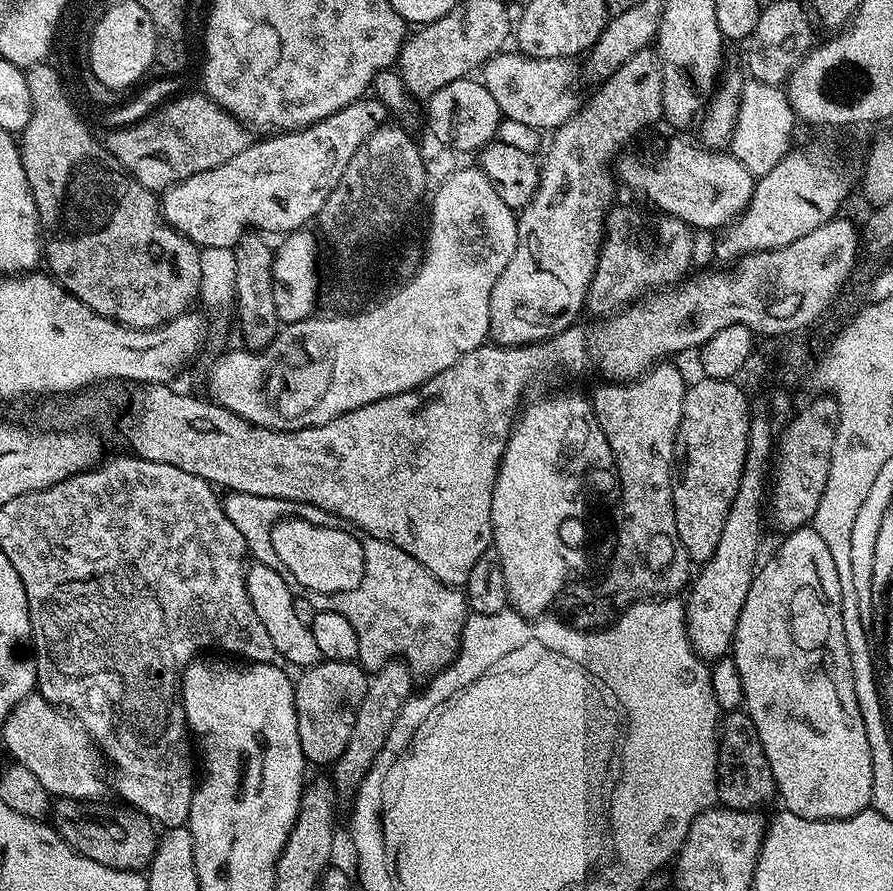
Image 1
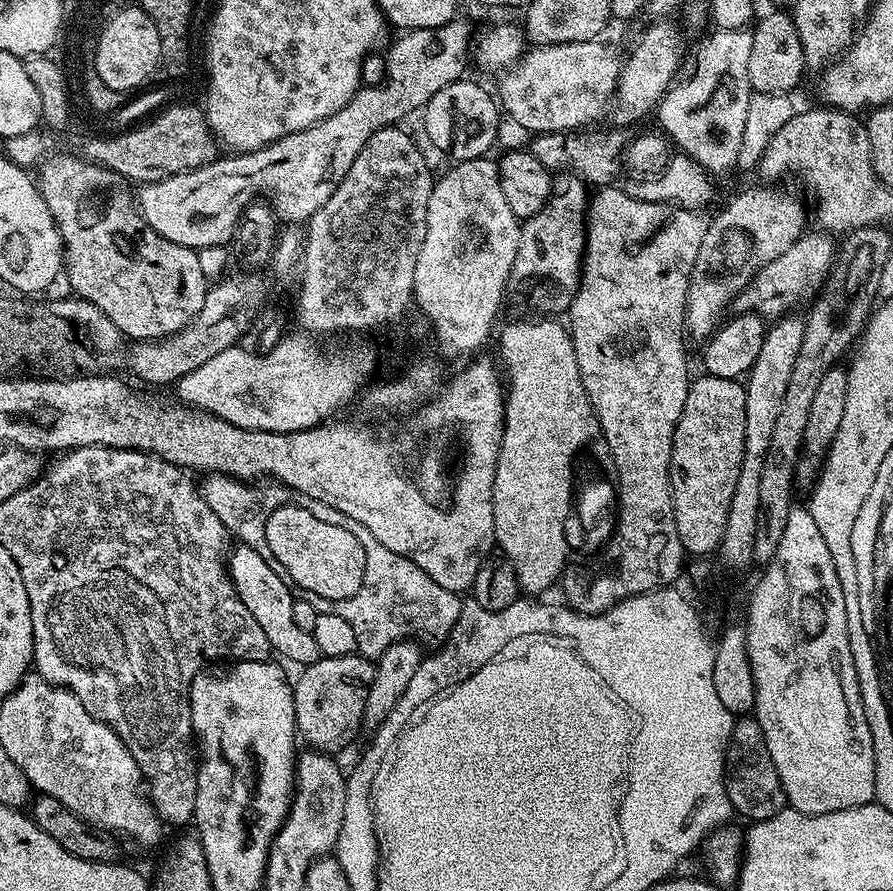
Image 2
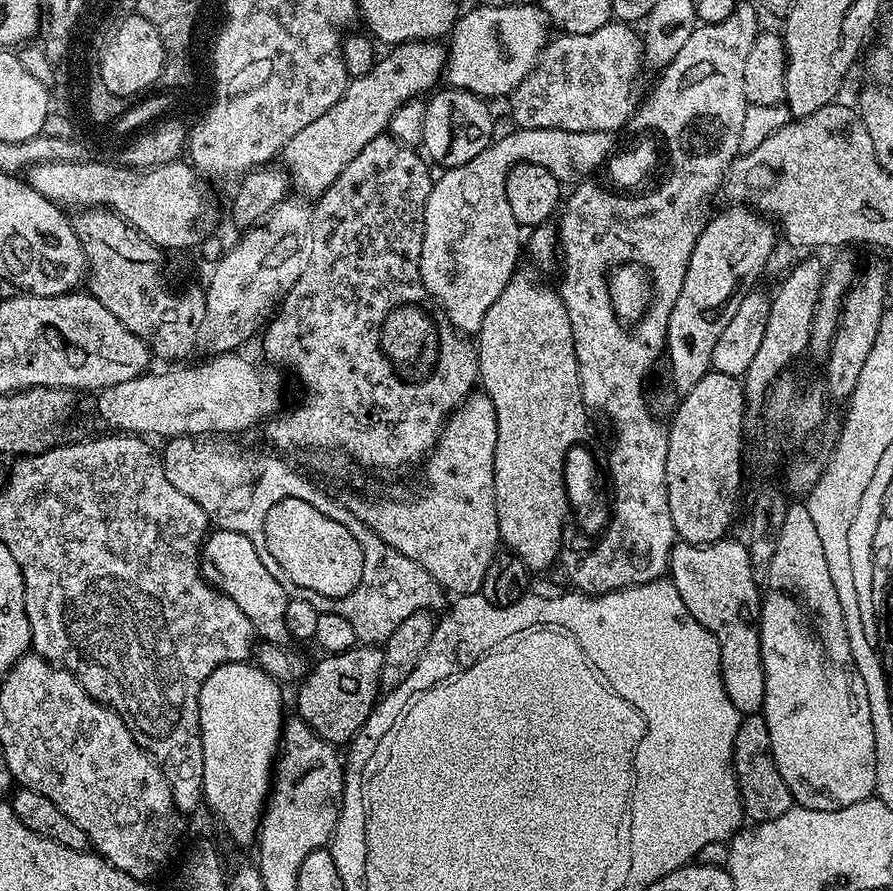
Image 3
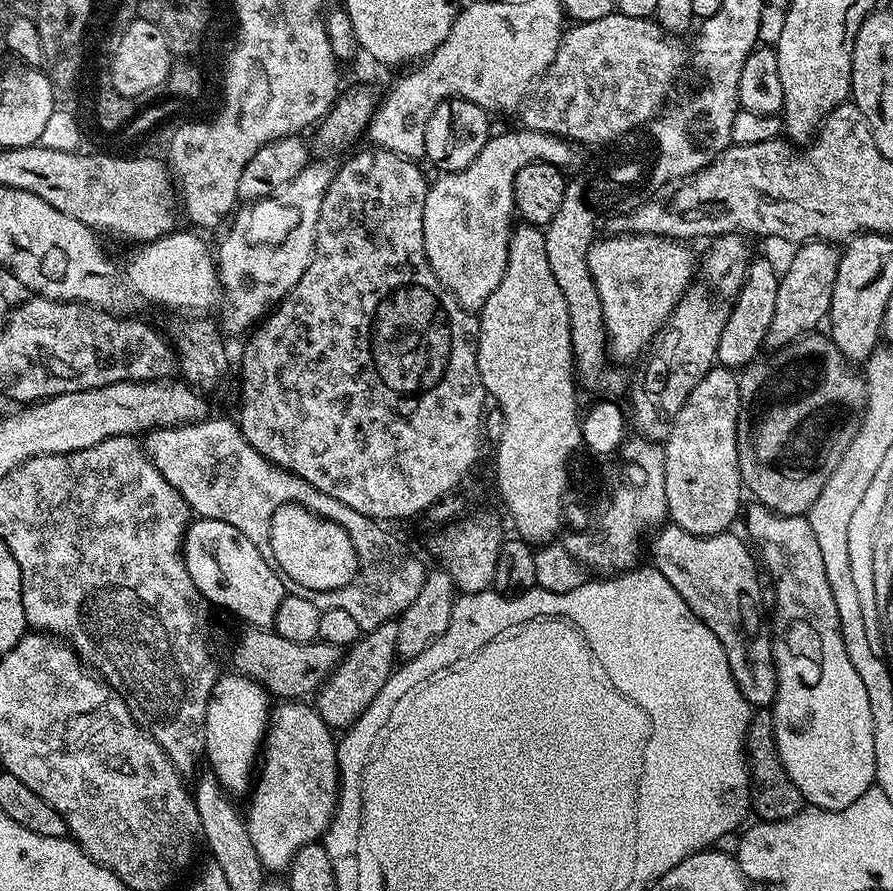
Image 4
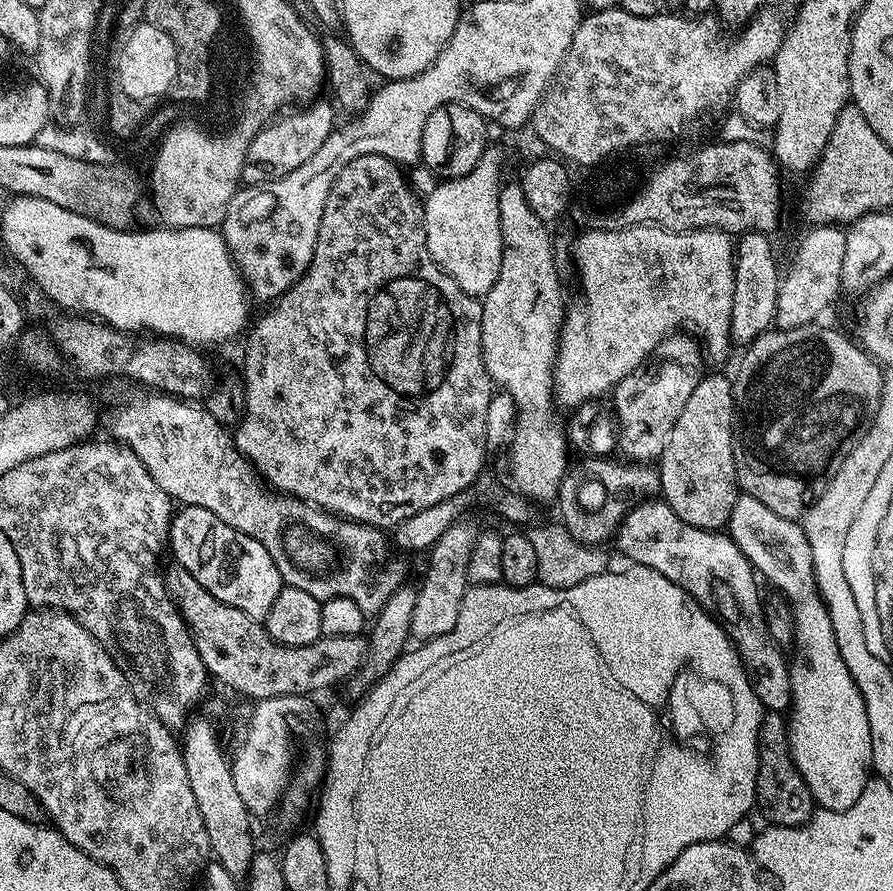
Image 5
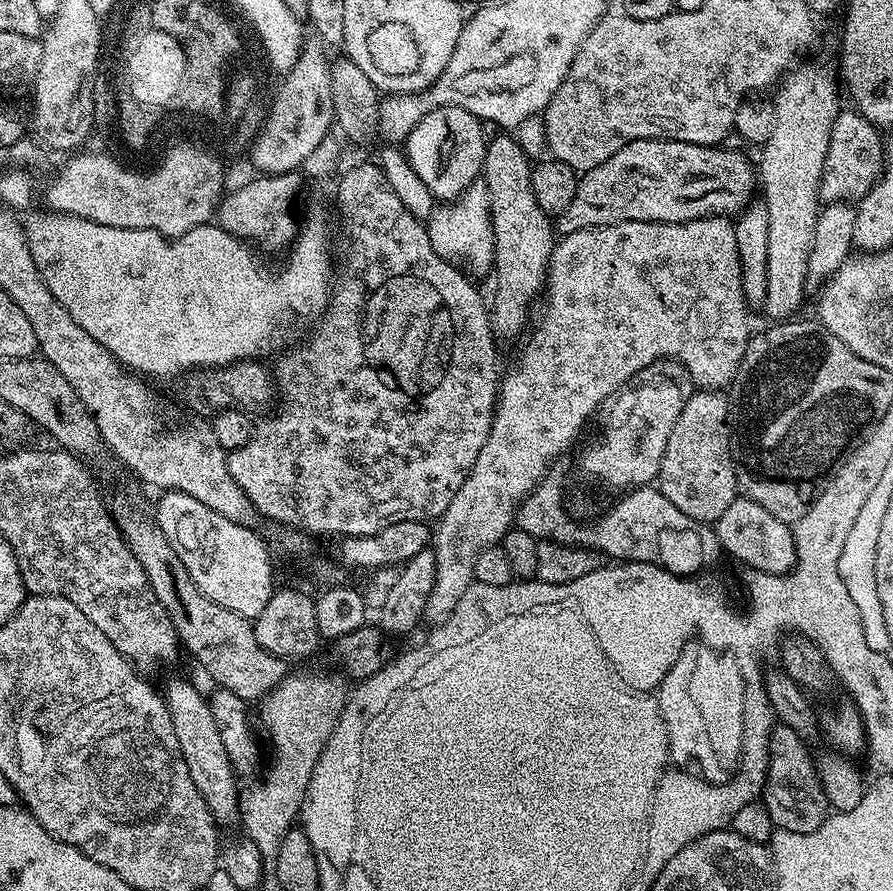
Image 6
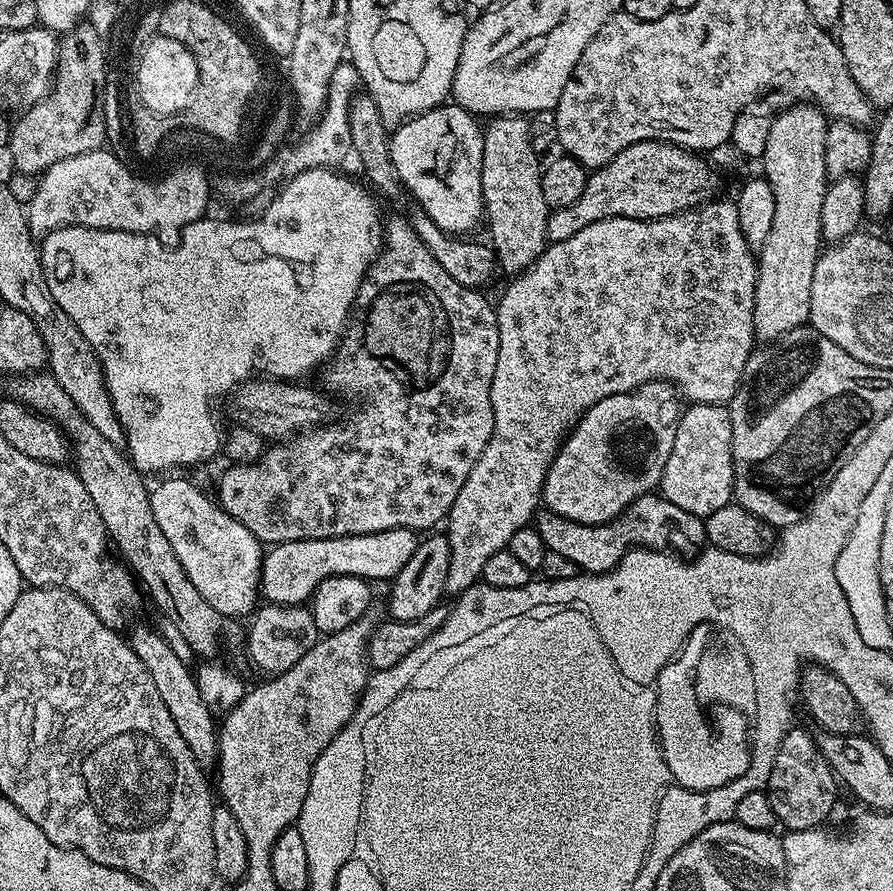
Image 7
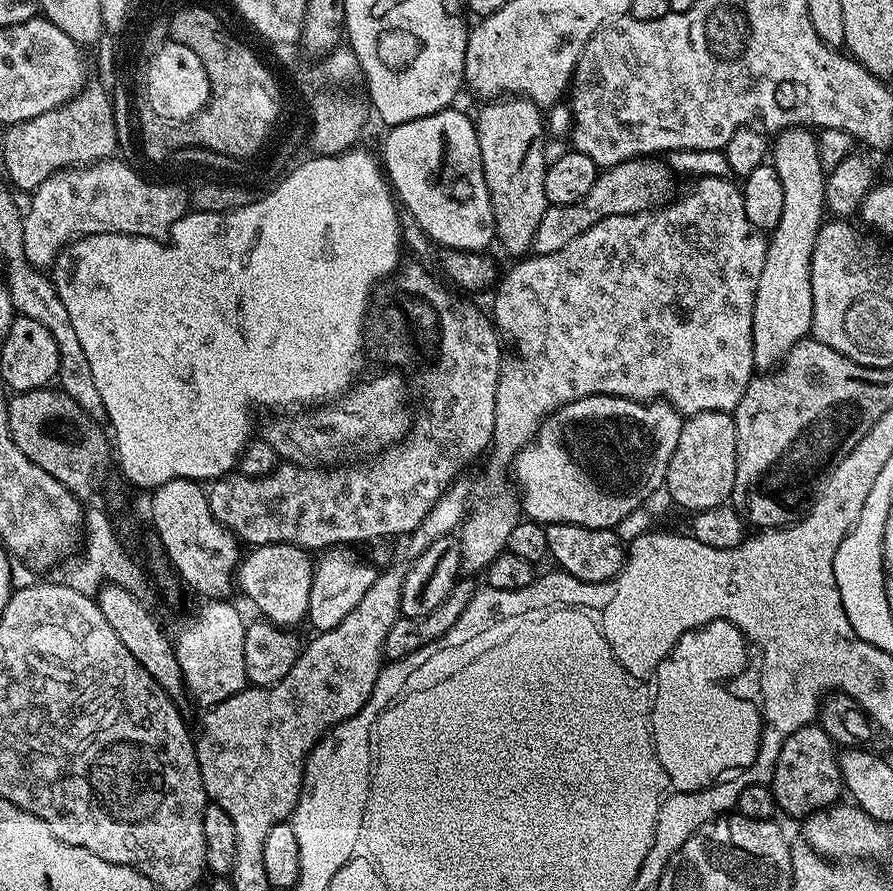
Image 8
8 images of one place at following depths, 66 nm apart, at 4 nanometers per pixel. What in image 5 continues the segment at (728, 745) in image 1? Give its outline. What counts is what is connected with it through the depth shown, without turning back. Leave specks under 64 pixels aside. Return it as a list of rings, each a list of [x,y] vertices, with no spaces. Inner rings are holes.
[[[765,711],[762,726],[758,730],[758,778],[756,779],[756,803],[758,812],[772,826],[797,828],[812,817],[814,801],[810,786],[794,766],[794,758],[788,745],[788,721],[781,713]]]

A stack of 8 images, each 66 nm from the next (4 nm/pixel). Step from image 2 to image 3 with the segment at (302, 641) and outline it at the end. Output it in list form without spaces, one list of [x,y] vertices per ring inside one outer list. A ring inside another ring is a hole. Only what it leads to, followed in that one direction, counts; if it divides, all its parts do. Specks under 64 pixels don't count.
[[[225,528],[213,531],[205,539],[200,553],[200,570],[209,584],[215,584],[234,602],[238,602],[238,610],[242,610],[242,614],[250,618],[261,641],[269,644],[287,645],[289,643],[286,606],[290,598],[286,590],[282,590],[278,578],[274,578],[274,574],[266,570],[262,558],[258,558],[258,550],[254,550],[254,542],[250,542],[250,538]]]

